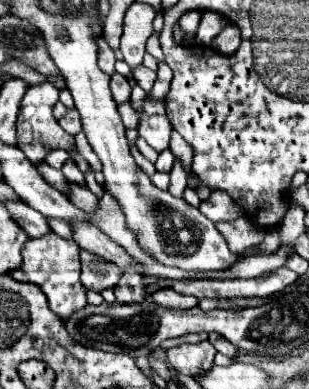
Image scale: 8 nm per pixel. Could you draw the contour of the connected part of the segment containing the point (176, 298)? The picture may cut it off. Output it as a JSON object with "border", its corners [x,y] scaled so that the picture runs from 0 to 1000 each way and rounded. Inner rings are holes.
{"border":[[[531,740],[524,751],[498,751],[498,761],[485,761],[505,781],[524,781],[537,792],[589,792],[589,797],[608,797],[608,792],[628,792],[634,787],[634,766],[628,761],[589,761],[550,740]]]}

